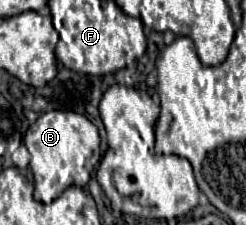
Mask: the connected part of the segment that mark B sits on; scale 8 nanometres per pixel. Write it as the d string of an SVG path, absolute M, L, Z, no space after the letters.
M52 110L42 114L26 132L24 146L30 152L30 170L34 174L34 198L50 204L68 186L86 186L91 173L100 161L98 128L84 116L72 110Z

